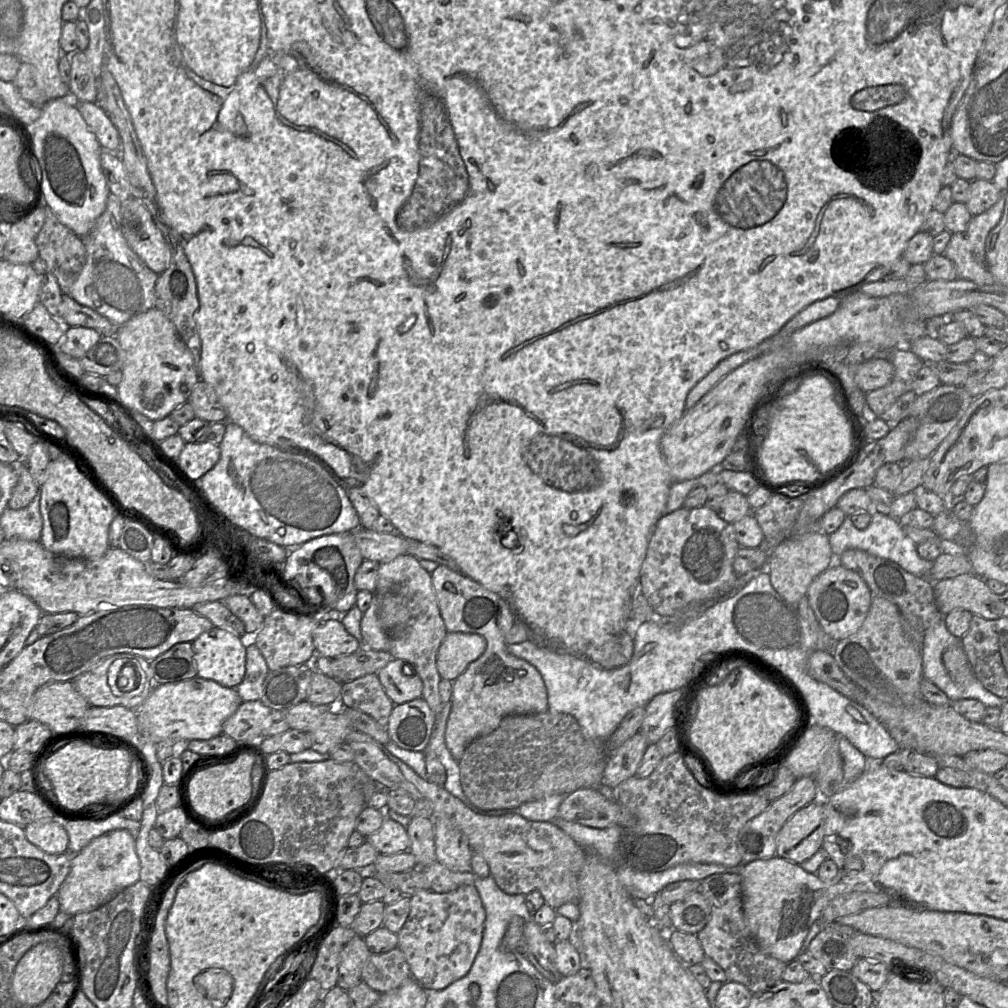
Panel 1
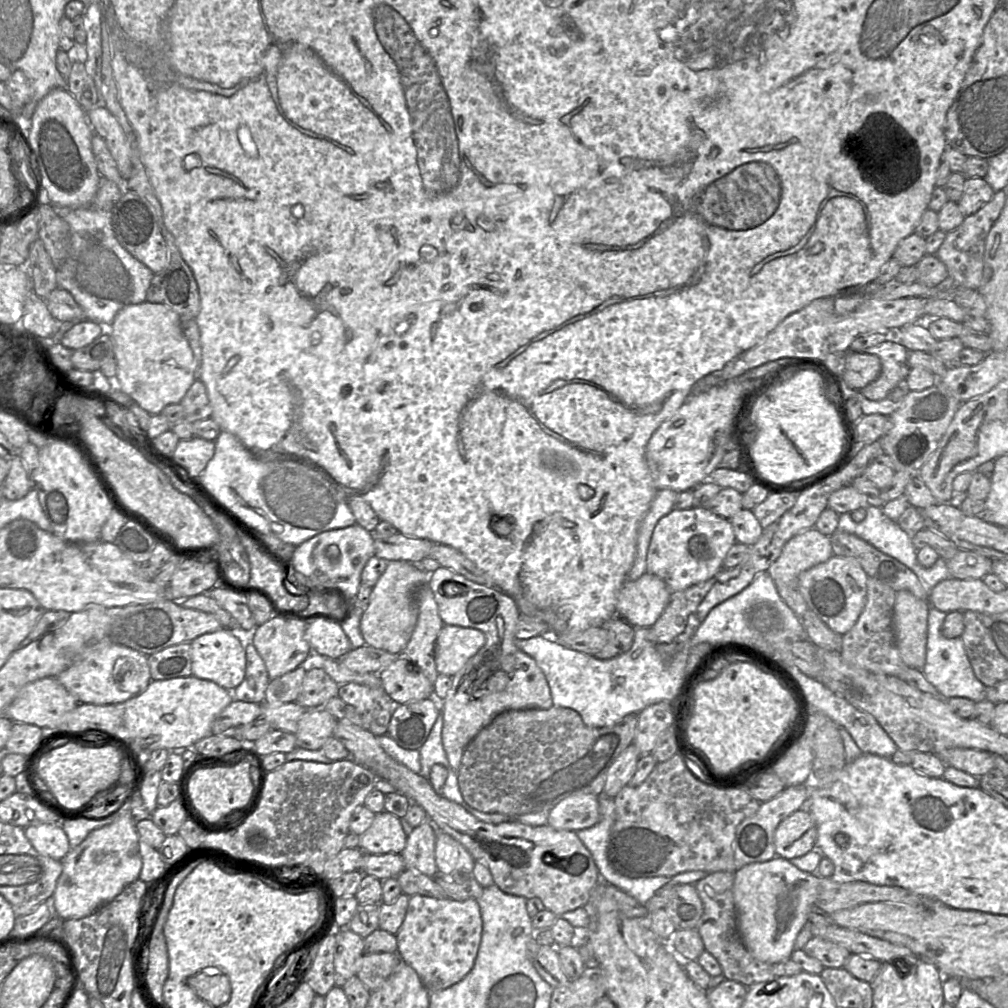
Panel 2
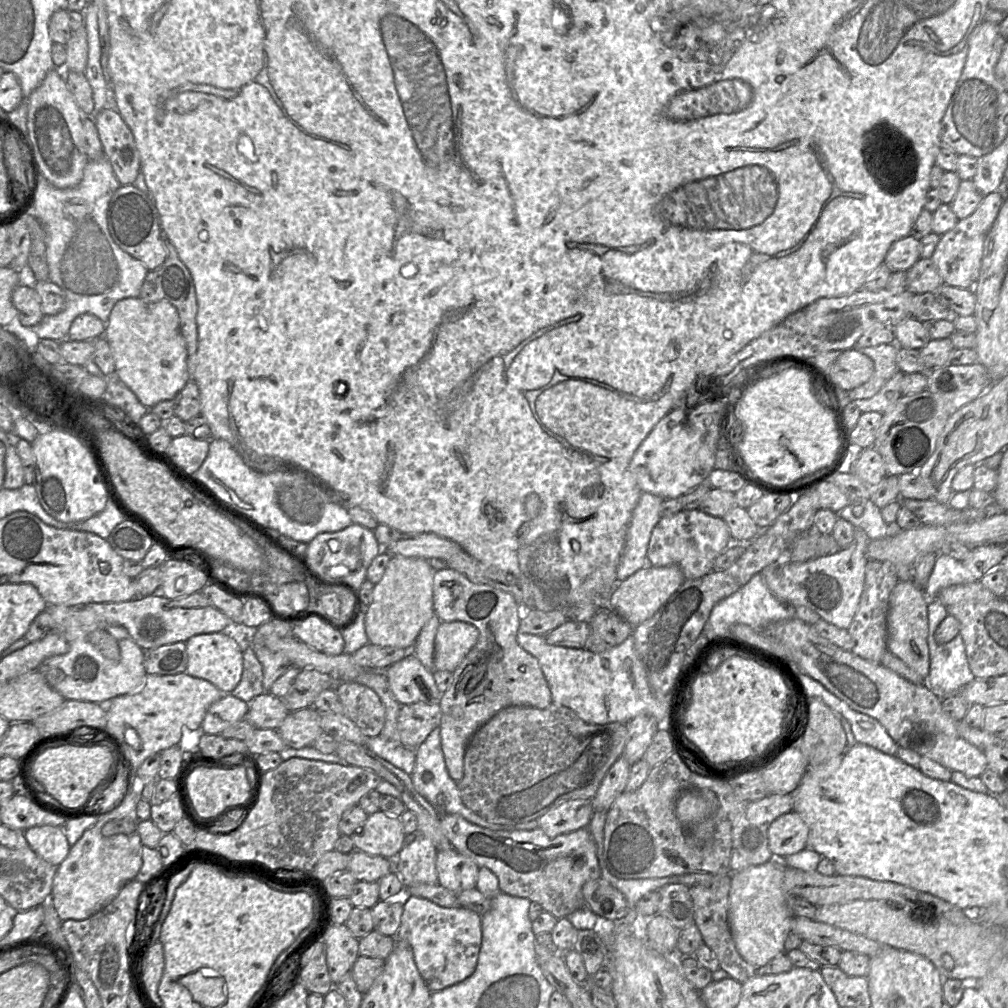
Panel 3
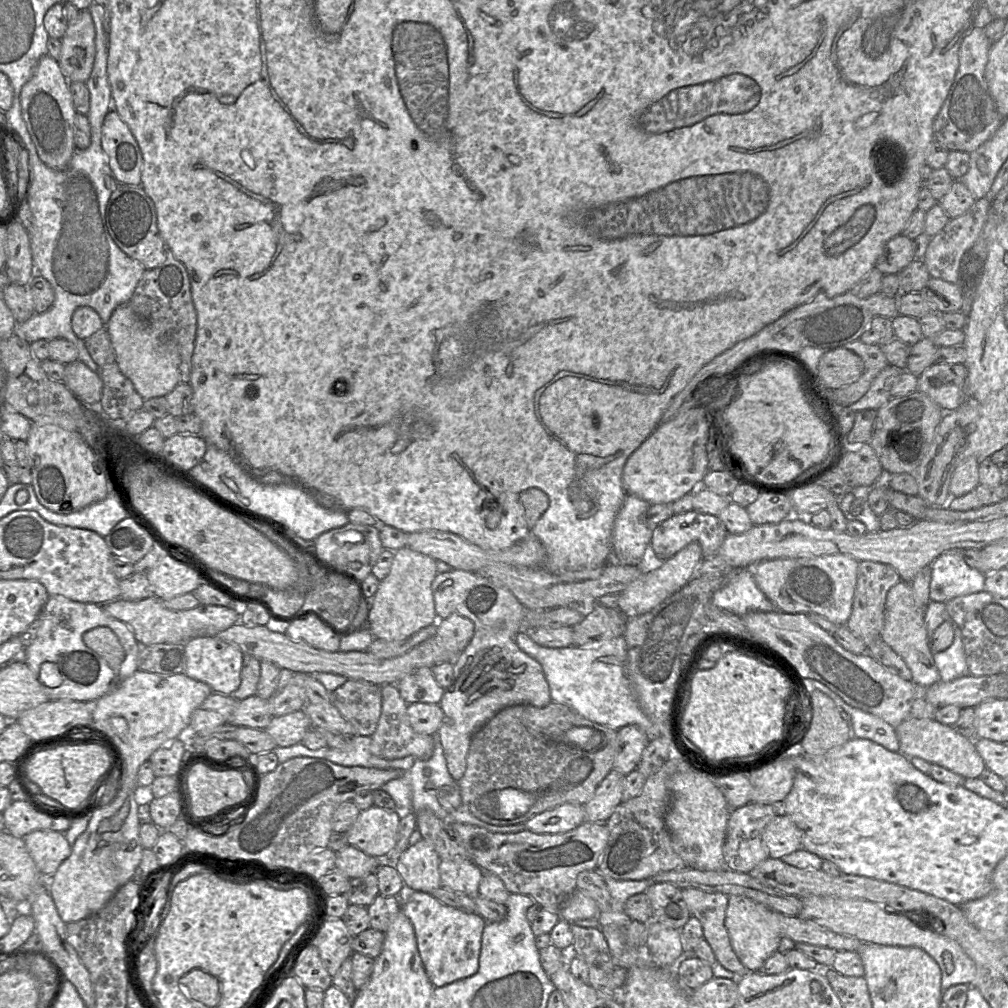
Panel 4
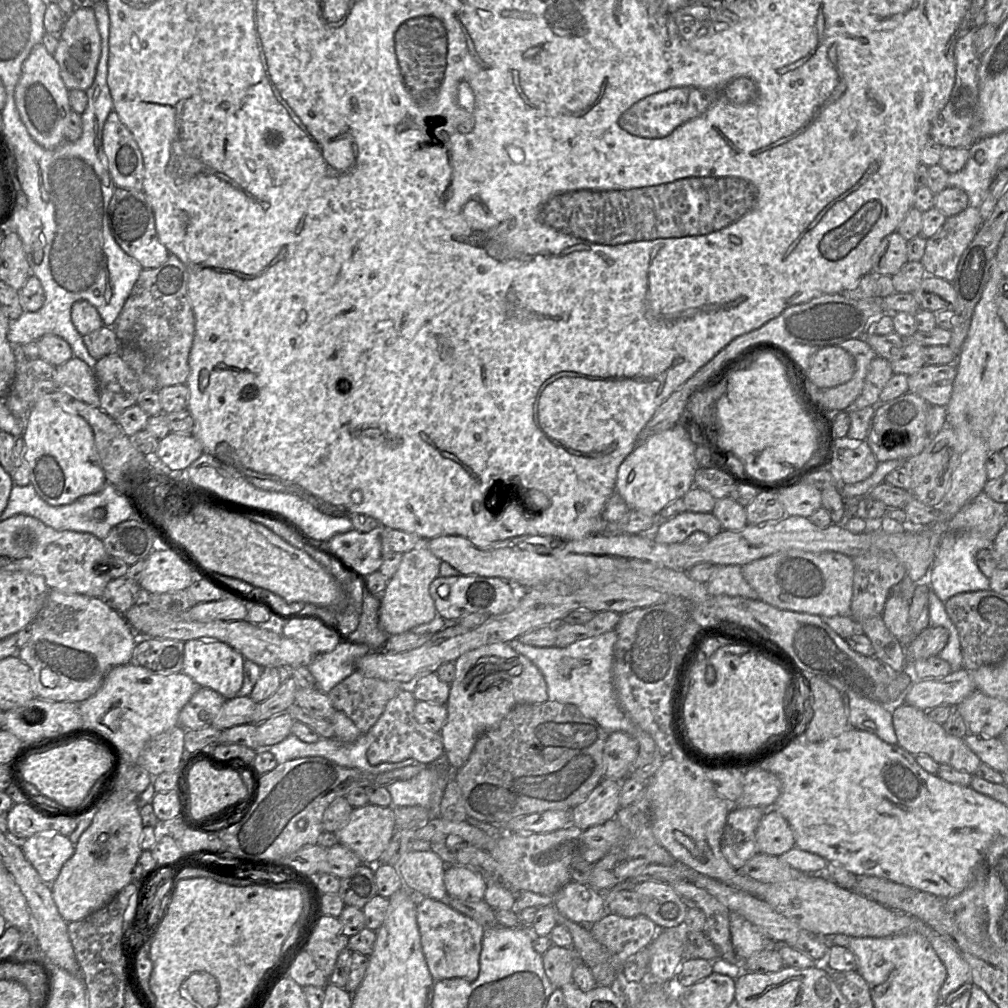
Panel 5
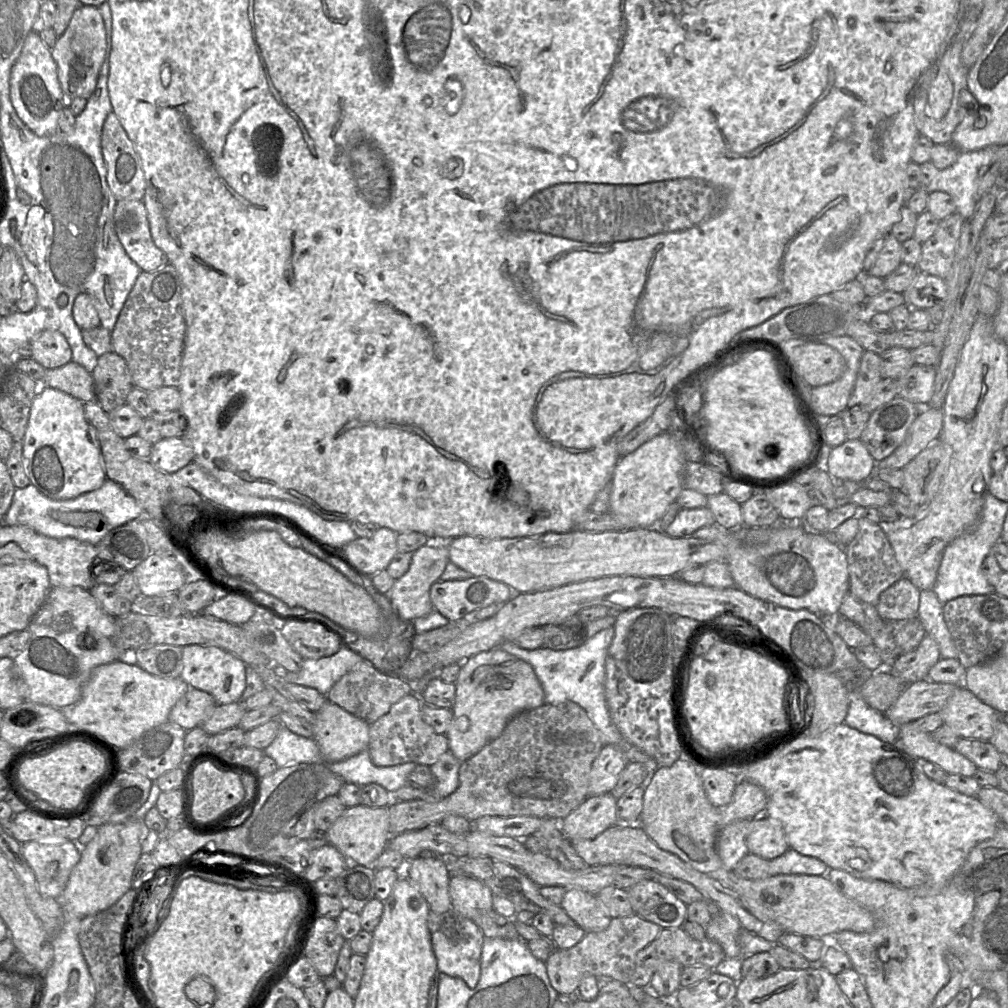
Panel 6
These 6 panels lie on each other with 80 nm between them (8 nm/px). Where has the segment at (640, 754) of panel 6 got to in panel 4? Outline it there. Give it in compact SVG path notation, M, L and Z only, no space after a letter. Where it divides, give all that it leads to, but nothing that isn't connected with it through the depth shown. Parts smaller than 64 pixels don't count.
M522 629L516 635L515 641L523 652L542 666L553 702L565 704L584 718L614 730L627 725L638 725L646 733L649 742L660 737L659 727L643 712L628 677L627 644L622 636L595 642L592 645L551 648L537 644L531 639L529 631Z

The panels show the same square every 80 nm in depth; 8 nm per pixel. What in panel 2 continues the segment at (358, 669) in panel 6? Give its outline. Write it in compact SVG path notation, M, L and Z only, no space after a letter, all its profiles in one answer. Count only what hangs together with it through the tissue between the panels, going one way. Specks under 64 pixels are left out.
M350 682L339 685L338 696L359 712L363 720L362 728L376 737L387 733L396 705L383 687L375 689Z

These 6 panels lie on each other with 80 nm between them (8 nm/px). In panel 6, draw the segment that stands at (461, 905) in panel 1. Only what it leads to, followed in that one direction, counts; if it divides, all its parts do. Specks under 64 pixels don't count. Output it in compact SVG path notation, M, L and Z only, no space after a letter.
M430 910L428 928L439 973L461 978L470 988L475 987L480 978L480 959L484 940L480 928L472 920L453 910L443 914Z

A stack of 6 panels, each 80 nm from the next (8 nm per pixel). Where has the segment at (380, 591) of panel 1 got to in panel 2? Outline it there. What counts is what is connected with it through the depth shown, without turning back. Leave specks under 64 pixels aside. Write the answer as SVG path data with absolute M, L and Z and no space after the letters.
M428 583L421 584L415 591L418 621L407 647L401 654L416 665L434 685L438 671L435 664L435 646L444 625L434 593Z

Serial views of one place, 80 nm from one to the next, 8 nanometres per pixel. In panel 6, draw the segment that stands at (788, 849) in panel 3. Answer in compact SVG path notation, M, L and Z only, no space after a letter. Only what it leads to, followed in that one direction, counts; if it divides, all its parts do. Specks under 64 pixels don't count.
M764 813L751 819L746 845L750 854L772 860L790 847L782 824Z

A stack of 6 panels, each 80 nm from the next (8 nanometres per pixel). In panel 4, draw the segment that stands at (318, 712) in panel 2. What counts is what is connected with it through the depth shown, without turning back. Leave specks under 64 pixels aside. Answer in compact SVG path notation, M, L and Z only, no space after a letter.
M303 709L285 715L274 716L265 731L277 746L289 747L302 743L305 733L312 728L311 721Z

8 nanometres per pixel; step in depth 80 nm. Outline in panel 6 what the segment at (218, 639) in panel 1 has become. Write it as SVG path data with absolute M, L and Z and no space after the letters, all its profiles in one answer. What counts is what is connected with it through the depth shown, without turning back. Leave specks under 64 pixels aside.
M187 645L182 649L180 678L191 688L210 694L217 704L229 704L241 700L246 687L246 664L235 655L216 646Z

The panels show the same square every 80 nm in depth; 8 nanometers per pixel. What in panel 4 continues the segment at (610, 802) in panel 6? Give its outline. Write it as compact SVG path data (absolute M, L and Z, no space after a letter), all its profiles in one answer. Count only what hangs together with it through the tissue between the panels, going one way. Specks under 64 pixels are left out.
M612 769L596 789L592 799L584 805L585 822L606 823L622 802L625 775Z

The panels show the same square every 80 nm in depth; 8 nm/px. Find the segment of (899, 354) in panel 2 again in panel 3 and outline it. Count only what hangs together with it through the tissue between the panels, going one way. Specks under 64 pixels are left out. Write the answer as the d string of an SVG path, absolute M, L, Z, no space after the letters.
M896 343L858 348L859 352L873 360L874 372L866 383L847 391L847 397L851 401L873 397L899 371L897 365L898 348L899 346Z

